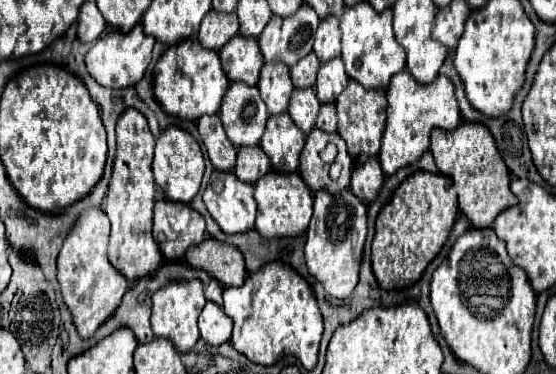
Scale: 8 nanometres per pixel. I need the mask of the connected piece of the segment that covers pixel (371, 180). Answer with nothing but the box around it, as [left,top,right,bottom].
[351,157,383,203]

